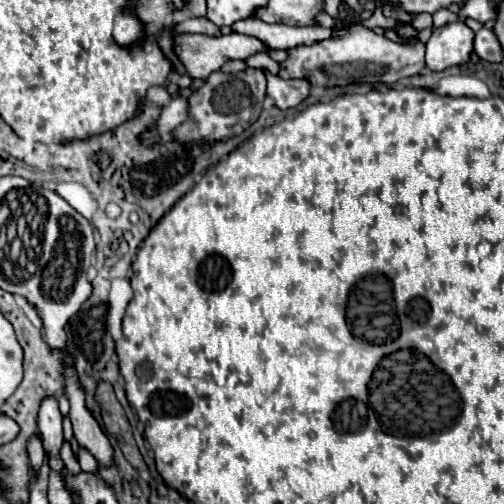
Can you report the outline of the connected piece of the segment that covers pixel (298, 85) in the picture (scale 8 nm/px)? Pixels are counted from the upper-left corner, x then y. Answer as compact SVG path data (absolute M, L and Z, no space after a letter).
M268 75L266 95L274 101L274 107L278 107L278 109L296 107L300 101L304 101L308 97L308 93L310 93L310 85L304 79L284 81L276 75Z

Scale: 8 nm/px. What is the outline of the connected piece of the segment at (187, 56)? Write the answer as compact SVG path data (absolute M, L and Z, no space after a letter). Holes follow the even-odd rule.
M184 33L184 35L176 35L172 49L174 49L176 57L182 61L182 65L186 67L186 73L190 77L206 79L212 71L218 71L224 61L228 61L228 59L246 59L246 57L258 53L258 51L264 51L266 47L260 39L240 35L240 33L228 33L228 35L218 35L218 37L198 35L198 33ZM190 43L196 45L196 49L190 49Z

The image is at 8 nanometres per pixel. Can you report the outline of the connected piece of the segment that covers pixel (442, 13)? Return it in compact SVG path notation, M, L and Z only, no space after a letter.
M440 9L440 11L436 11L434 15L432 15L432 29L438 29L438 27L442 27L442 25L446 25L446 23L452 23L452 21L456 21L456 15L452 13L452 11L448 11L448 9Z

